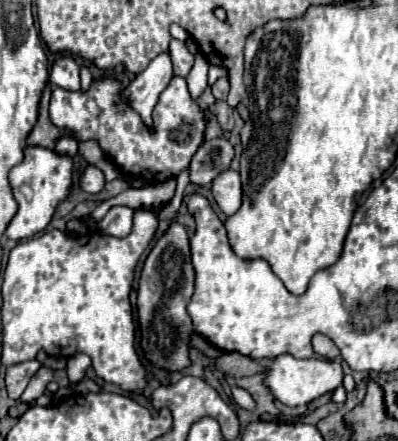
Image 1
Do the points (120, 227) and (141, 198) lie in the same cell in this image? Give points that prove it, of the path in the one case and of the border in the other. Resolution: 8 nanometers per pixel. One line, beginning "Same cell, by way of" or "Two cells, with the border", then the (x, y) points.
Two cells, with the border (99, 221), (108, 213), (108, 210), (115, 205), (129, 206), (130, 208), (133, 208), (135, 211)

